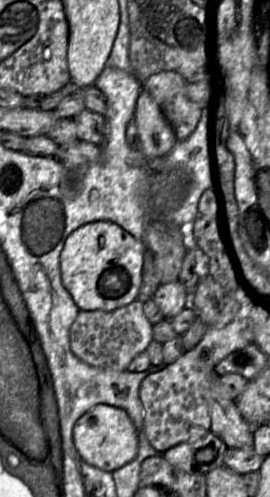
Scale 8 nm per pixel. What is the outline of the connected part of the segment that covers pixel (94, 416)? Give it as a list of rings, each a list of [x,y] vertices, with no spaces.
[[[98,404],[77,419],[73,427],[73,440],[86,463],[106,472],[113,472],[129,463],[138,450],[137,430],[127,412],[107,404]]]

